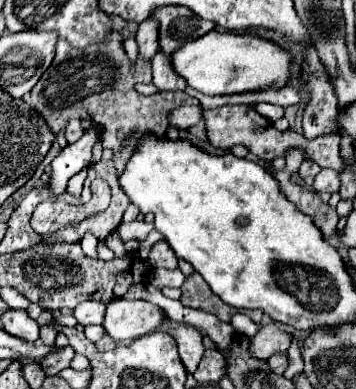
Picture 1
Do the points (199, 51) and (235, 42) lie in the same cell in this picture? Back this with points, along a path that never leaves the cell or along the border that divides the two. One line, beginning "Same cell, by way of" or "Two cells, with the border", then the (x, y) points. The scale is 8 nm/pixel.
Same cell, by way of (217, 45)

